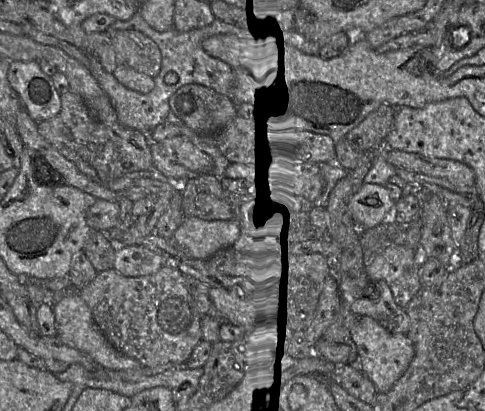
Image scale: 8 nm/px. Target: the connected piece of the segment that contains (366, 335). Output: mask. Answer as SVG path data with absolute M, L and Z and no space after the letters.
M367 315L356 316L350 333L357 348L357 366L371 380L377 392L388 392L405 373L415 356L412 341L405 334L386 330Z

